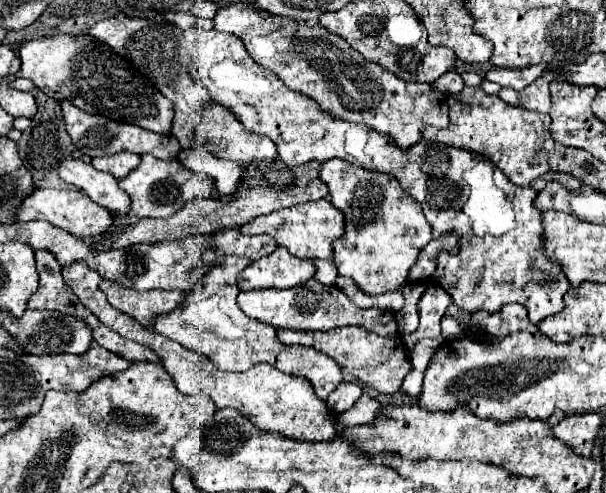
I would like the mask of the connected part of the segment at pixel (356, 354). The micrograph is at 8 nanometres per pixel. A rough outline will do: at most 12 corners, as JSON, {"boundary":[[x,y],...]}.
{"boundary":[[360,326],[278,330],[316,348],[352,378],[394,394],[412,364],[400,338]]}

